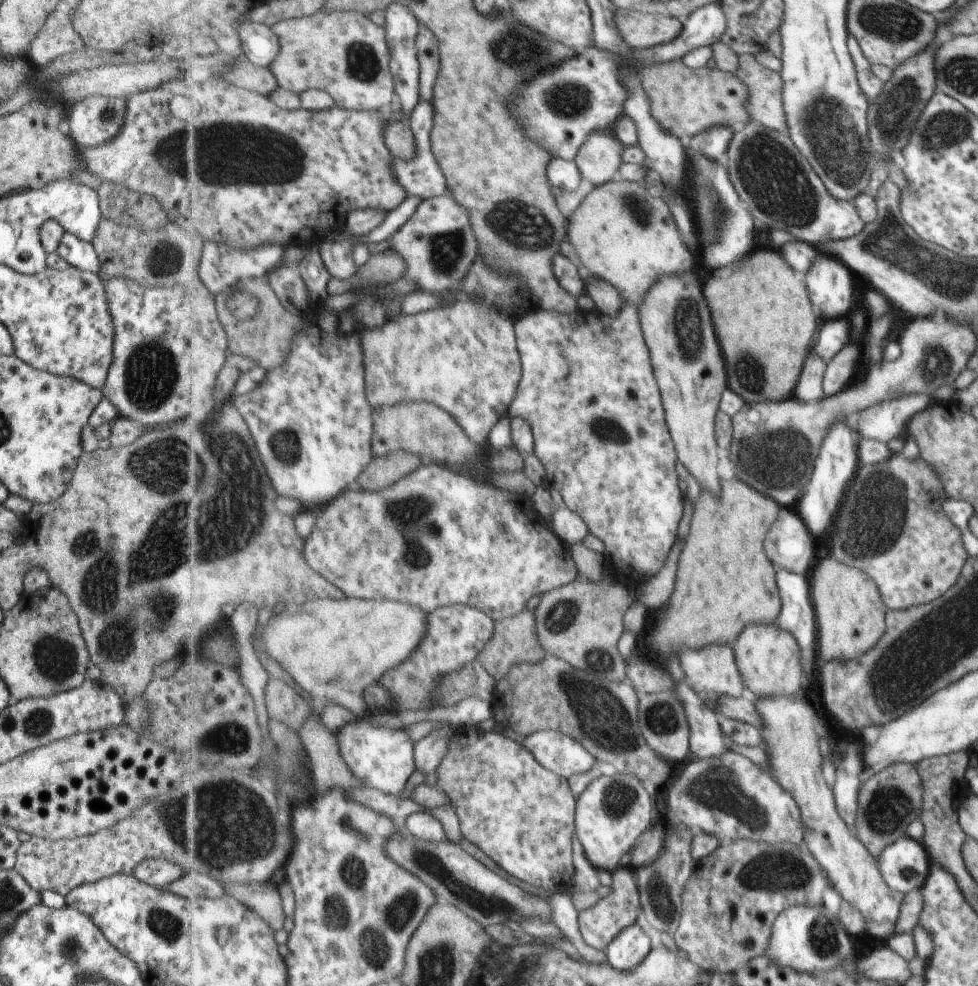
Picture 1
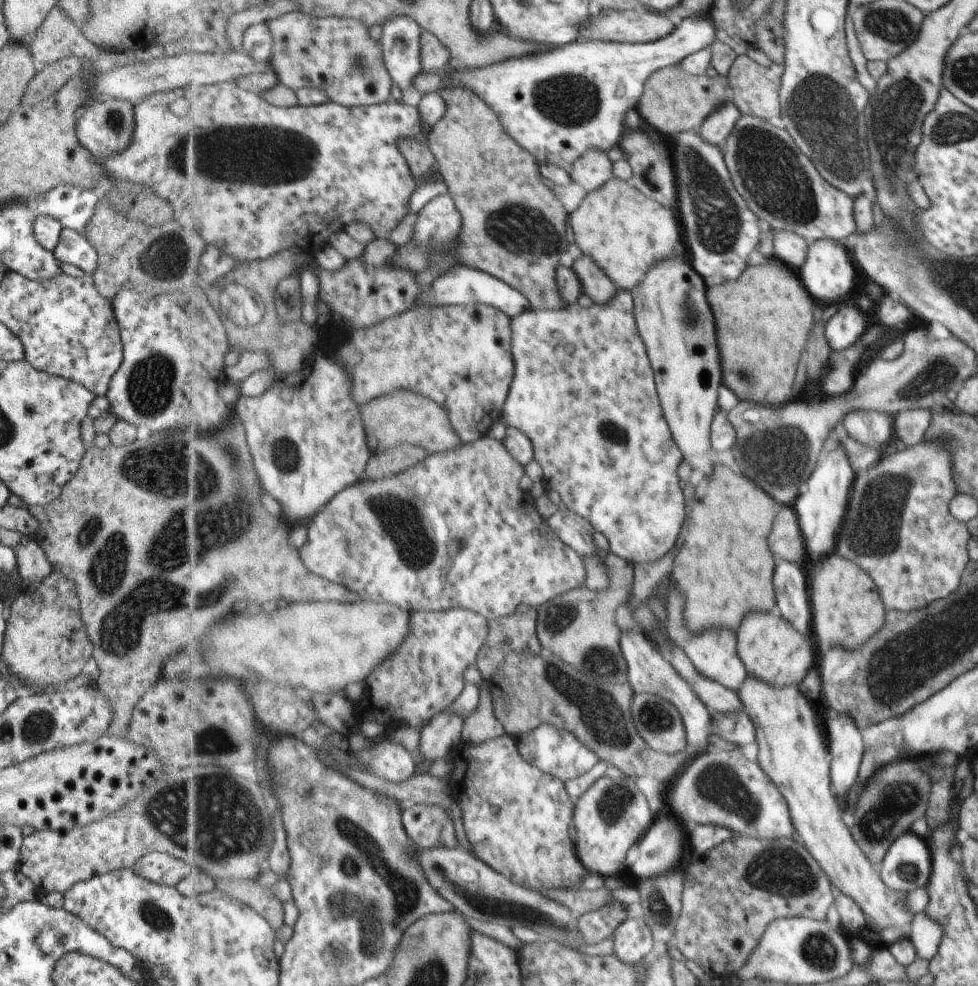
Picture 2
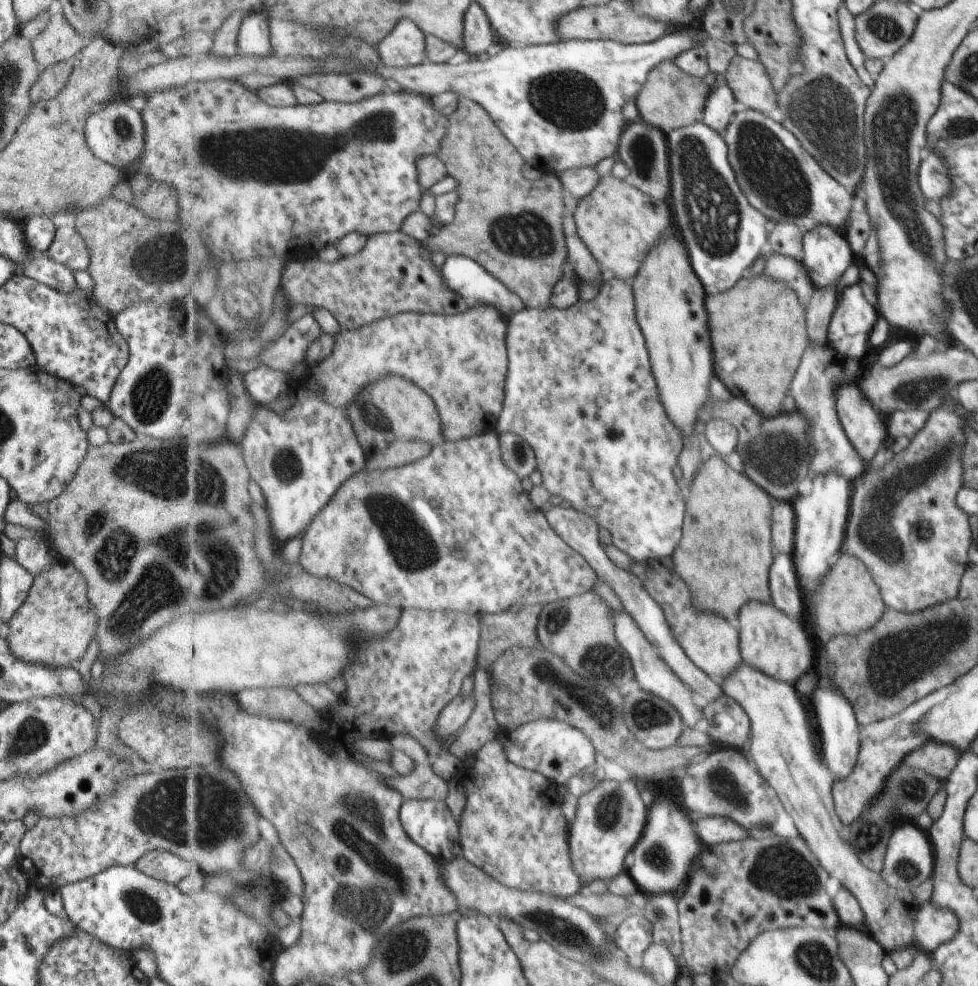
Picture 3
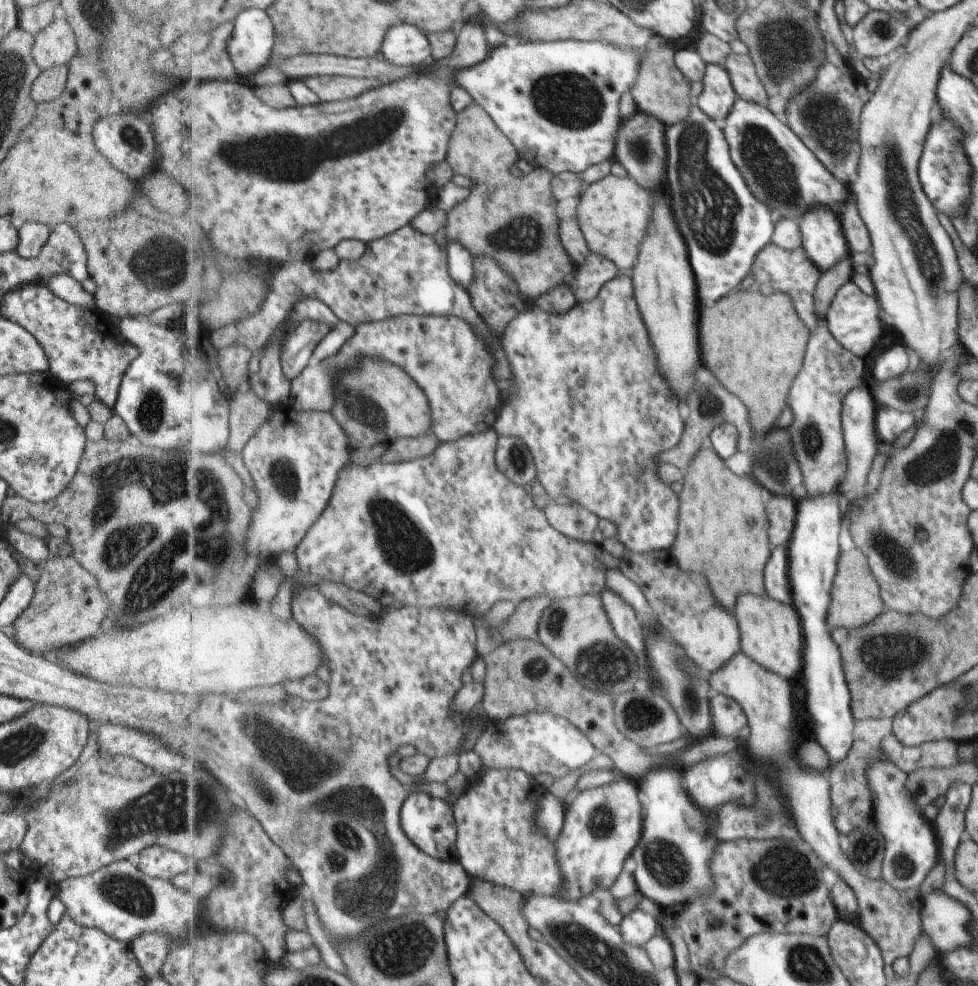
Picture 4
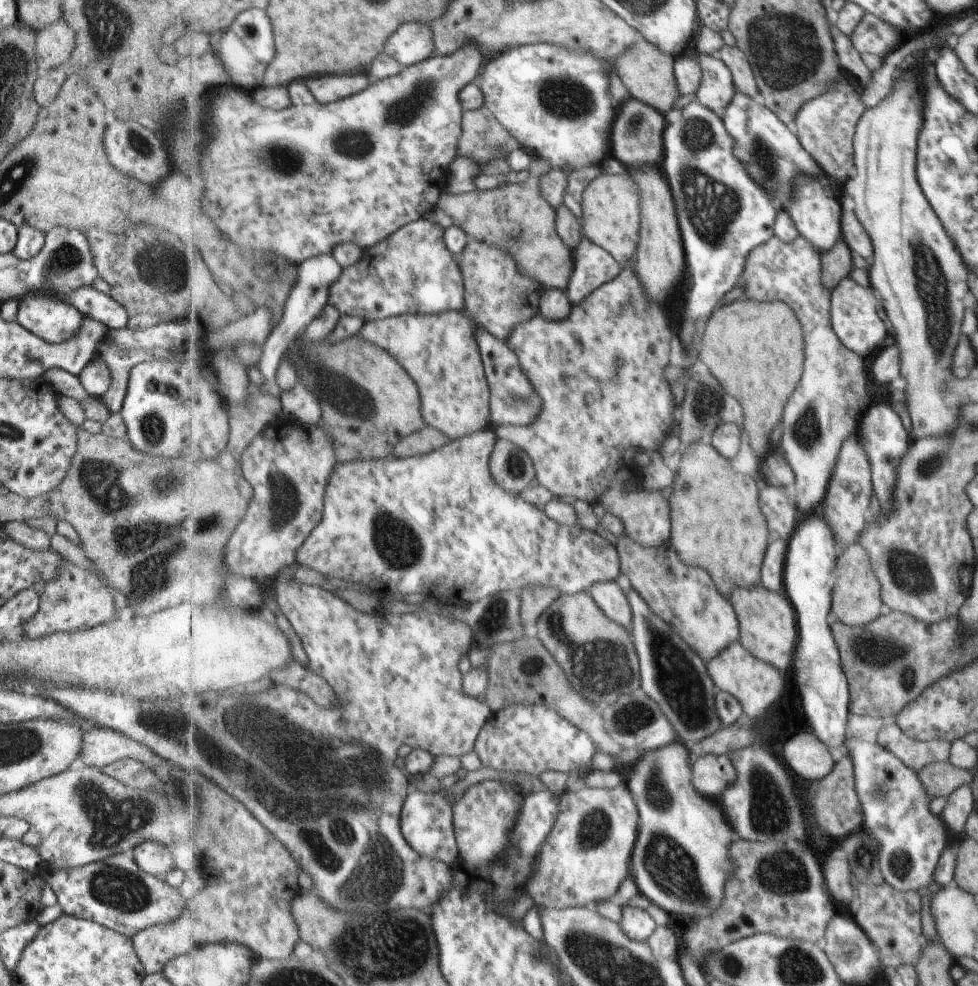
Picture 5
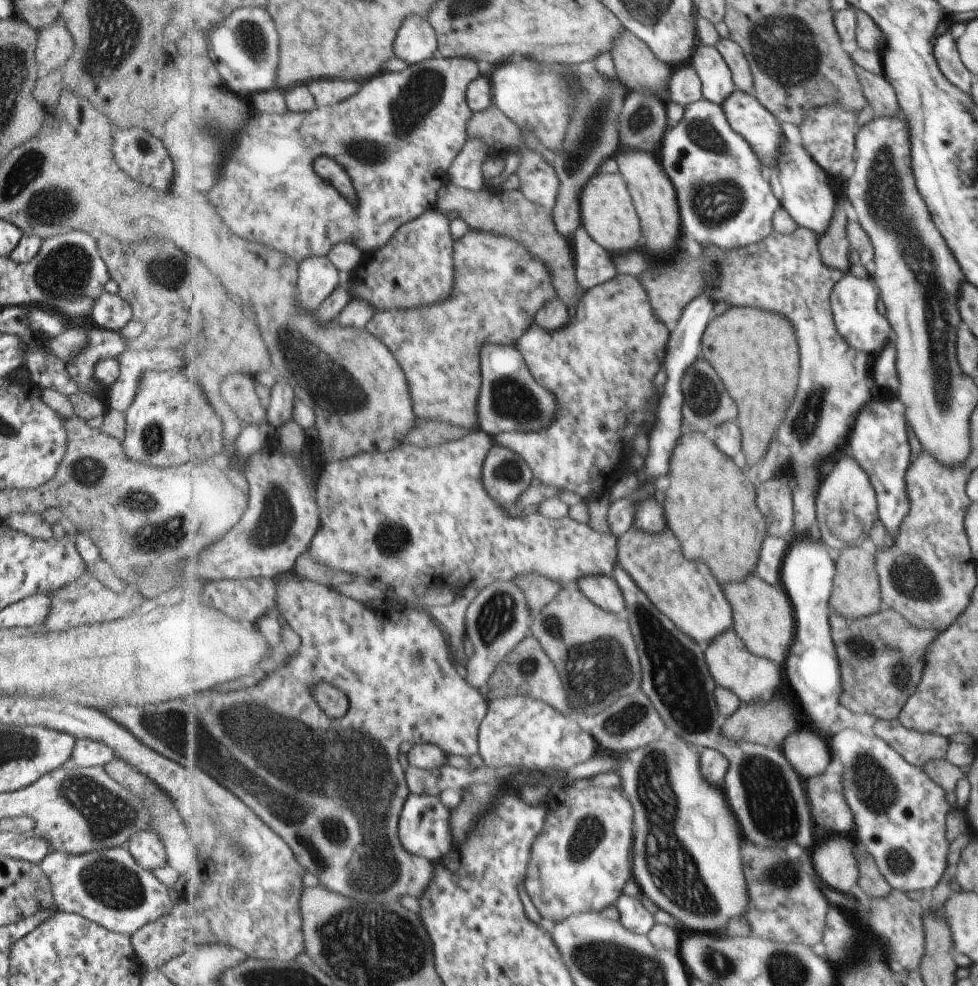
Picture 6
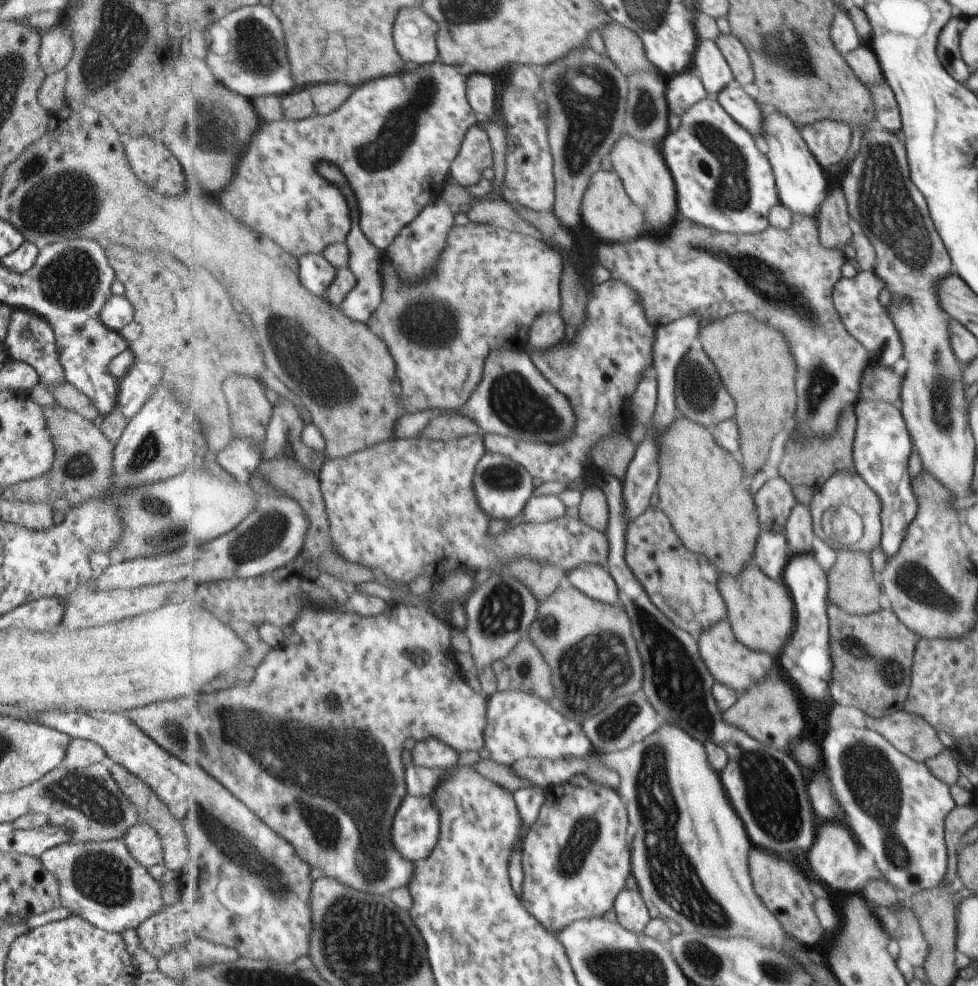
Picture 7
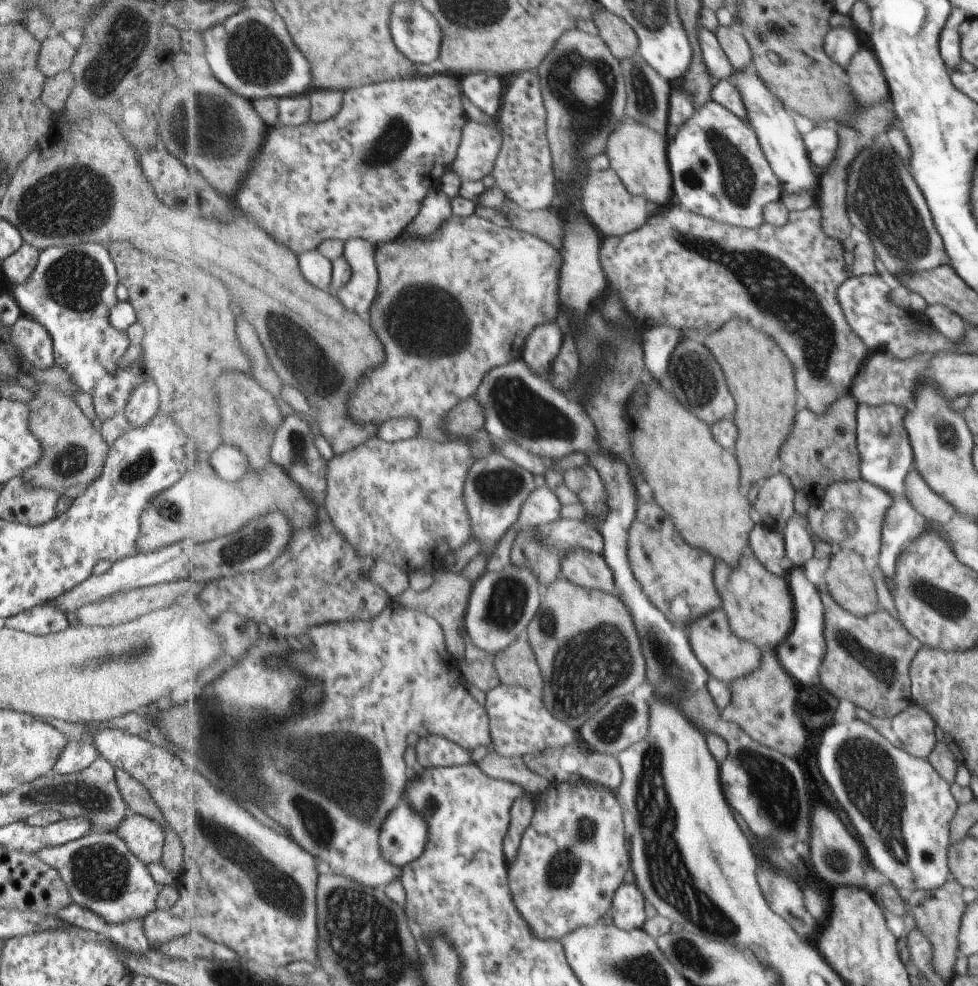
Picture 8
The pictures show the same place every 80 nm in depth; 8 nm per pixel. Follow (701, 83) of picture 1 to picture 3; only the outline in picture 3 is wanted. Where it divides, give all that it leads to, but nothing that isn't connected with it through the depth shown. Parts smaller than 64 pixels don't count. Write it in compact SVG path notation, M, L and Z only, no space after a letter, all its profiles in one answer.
M676 61L660 62L650 71L647 83L637 96L639 117L659 127L667 135L676 128L686 127L704 118L703 109L711 87L703 87L699 75L684 71Z

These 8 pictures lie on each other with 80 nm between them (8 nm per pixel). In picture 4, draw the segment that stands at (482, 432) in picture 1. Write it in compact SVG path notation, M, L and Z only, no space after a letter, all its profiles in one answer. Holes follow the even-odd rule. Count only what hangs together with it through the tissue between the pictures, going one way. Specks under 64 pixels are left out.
M491 255L473 256L474 275L468 288L473 306L487 322L494 335L503 336L506 328L519 315L533 310L536 305L528 302L526 294L519 288L518 280L502 267ZM401 315L382 321L371 321L360 324L354 337L351 337L341 350L331 358L323 362L310 362L303 372L292 380L290 398L299 411L328 412L331 404L335 402L333 396L333 382L335 374L341 370L352 371L358 368L358 360L367 355L383 360L397 362L405 372L409 372L415 380L419 380L419 386L427 392L429 404L431 404L432 430L443 443L456 441L460 438L479 434L484 430L496 426L503 400L500 398L500 388L494 377L493 360L496 355L489 350L489 346L483 344L483 340L475 336L473 328L468 322L455 315Z

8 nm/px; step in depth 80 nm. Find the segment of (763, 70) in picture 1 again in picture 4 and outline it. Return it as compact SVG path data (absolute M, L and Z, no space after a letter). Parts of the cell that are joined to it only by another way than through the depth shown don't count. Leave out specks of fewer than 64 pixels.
M729 53L724 64L739 97L768 106L768 90L749 54Z

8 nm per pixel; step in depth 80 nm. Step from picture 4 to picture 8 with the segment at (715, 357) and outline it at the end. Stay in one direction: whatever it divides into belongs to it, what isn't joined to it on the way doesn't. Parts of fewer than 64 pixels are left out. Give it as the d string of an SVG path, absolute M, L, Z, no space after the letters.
M733 320L731 324L725 324L719 332L713 332L707 340L707 346L711 348L711 352L717 356L719 364L723 366L729 388L737 400L737 426L740 432L737 439L737 457L742 468L742 482L745 482L747 487L761 483L767 476L772 475L771 466L777 458L781 458L782 448L790 438L797 422L798 388L793 364L769 336L757 332L757 340L753 342L753 326L741 320Z

